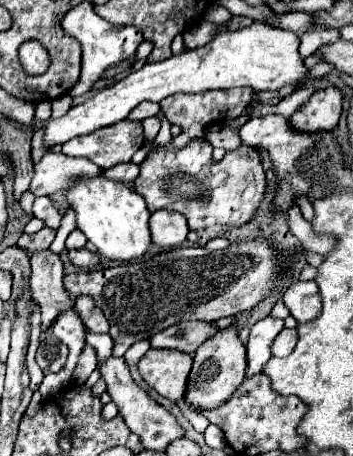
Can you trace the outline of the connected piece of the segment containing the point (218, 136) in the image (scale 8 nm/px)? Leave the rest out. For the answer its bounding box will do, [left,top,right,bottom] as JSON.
[206,103,256,151]

